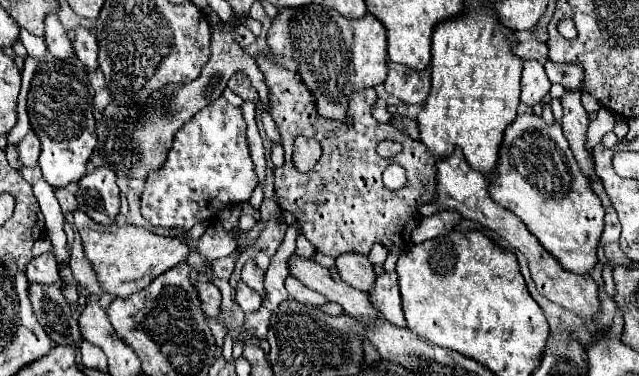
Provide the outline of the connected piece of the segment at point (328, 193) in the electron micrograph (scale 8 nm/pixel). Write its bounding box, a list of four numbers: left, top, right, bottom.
[256,54,436,258]

